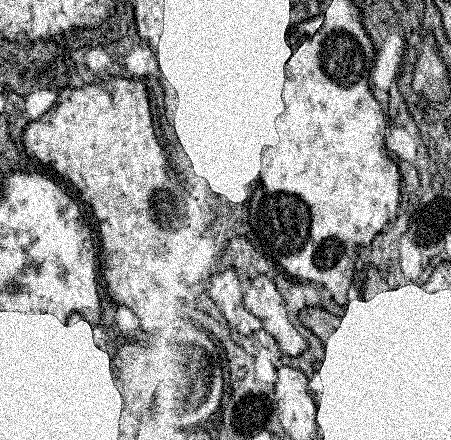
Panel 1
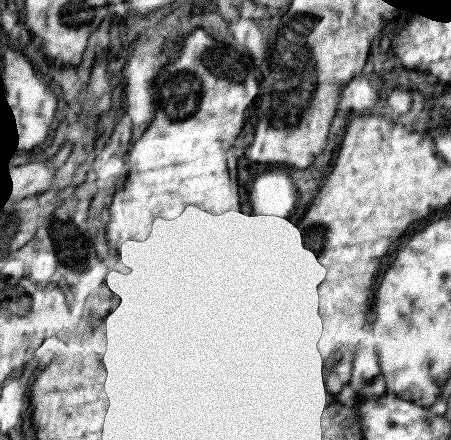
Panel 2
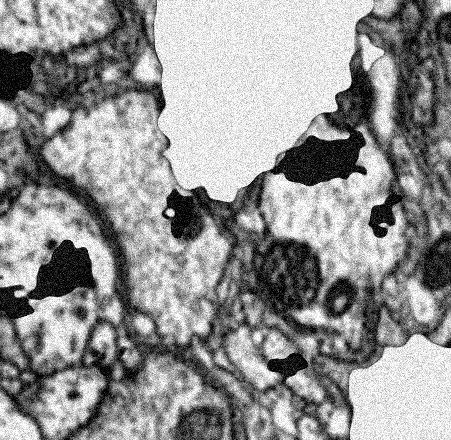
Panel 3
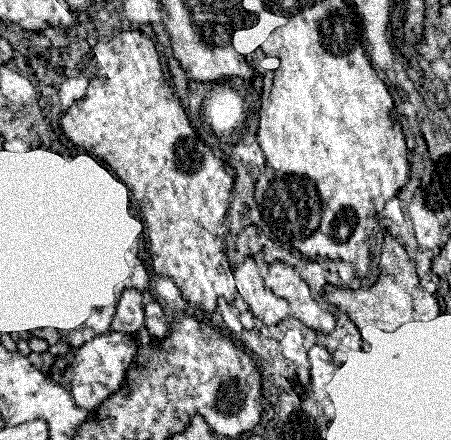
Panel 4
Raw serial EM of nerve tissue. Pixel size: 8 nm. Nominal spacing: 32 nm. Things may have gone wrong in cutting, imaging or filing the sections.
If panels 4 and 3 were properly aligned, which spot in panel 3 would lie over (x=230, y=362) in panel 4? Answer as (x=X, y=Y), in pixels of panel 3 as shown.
(x=200, y=399)

